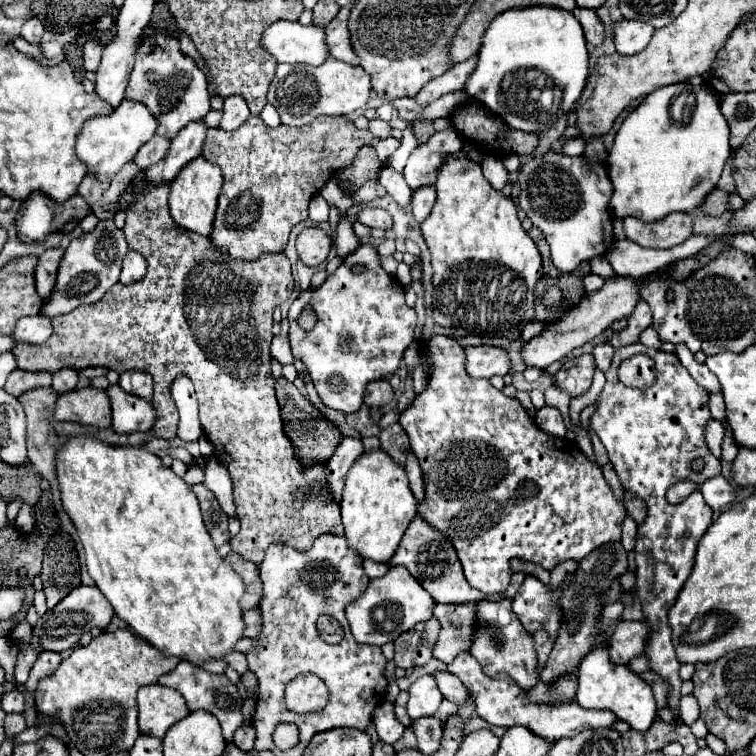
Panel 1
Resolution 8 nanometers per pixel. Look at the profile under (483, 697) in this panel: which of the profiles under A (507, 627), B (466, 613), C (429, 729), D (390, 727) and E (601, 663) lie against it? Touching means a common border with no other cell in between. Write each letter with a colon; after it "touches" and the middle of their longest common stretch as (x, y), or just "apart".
A: touches (497, 673)
B: touches (457, 655)
C: apart
D: apart
E: touches (596, 709)

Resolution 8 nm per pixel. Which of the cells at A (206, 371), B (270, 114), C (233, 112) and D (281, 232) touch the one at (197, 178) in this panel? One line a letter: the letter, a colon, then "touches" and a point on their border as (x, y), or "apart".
A: touches (176, 222)
B: apart
C: apart
D: touches (220, 190)

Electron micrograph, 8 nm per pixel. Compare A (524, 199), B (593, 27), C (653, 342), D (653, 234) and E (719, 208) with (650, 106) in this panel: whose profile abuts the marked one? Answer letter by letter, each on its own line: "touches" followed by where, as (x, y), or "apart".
A: touches (611, 191)
B: apart
C: apart
D: touches (654, 220)
E: touches (707, 197)

